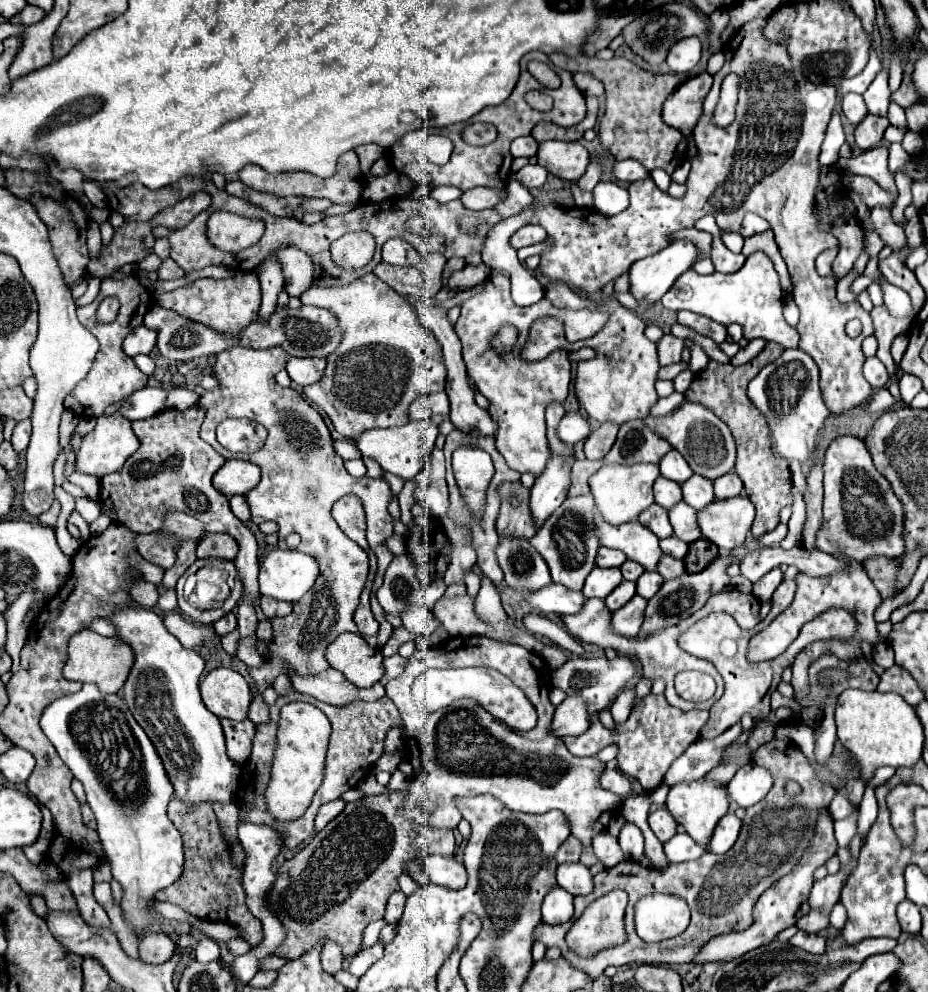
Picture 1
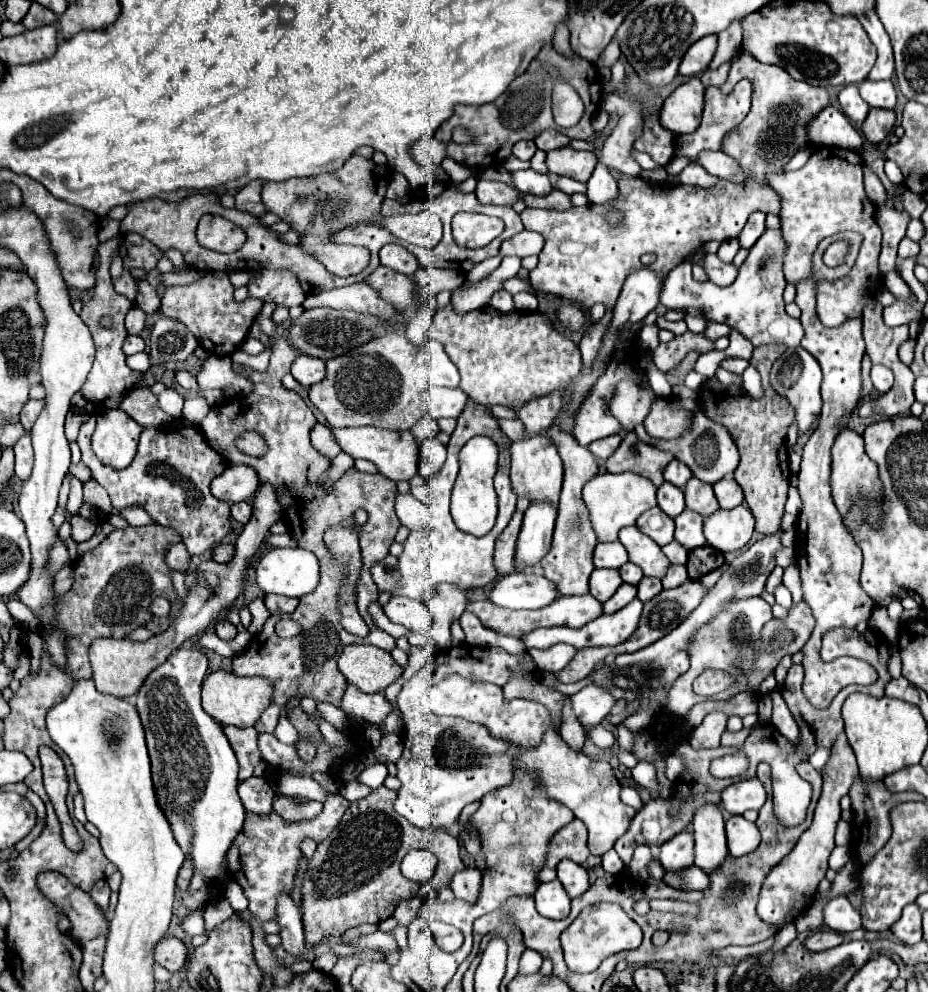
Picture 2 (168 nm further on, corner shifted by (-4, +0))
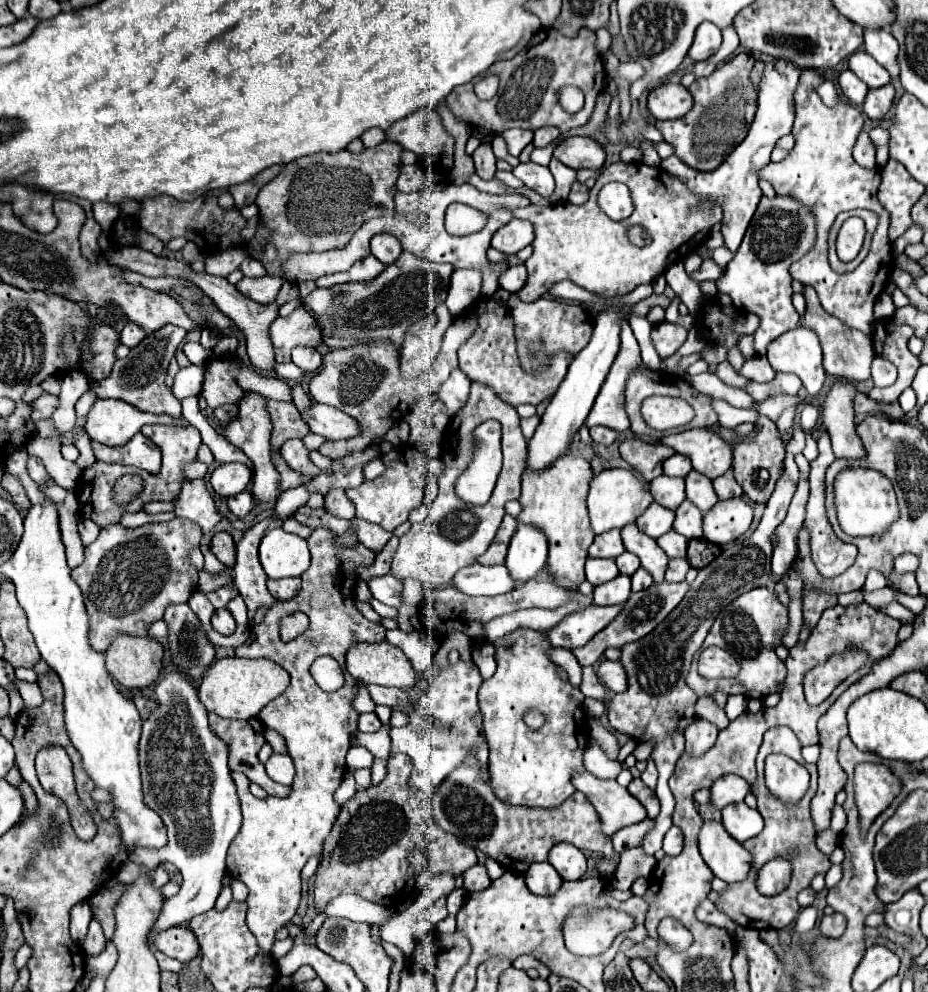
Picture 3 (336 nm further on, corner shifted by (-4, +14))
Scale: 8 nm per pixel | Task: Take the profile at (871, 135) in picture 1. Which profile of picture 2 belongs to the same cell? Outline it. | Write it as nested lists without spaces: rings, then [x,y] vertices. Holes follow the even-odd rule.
[[[872,108],[862,124],[862,134],[870,144],[880,144],[892,132],[894,122],[896,122],[896,114],[892,110],[886,112],[886,110]]]

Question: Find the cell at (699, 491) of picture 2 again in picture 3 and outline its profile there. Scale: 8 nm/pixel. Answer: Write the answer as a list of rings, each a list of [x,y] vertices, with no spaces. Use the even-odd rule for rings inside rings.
[[[696,470],[686,476],[686,498],[702,512],[708,512],[718,502],[718,496],[712,488],[712,480]]]

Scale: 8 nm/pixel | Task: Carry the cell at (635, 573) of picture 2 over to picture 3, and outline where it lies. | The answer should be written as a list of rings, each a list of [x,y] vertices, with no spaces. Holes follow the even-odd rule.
[[[624,552],[624,554],[620,554],[620,556],[616,558],[616,566],[618,566],[620,574],[624,574],[624,576],[632,576],[632,574],[640,568],[640,562],[638,562],[638,558],[636,558],[634,554]]]

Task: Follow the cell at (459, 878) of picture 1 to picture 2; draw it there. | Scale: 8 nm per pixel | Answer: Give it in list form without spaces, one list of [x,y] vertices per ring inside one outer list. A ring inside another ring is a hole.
[[[464,868],[452,876],[450,888],[456,898],[474,902],[480,892],[480,882],[482,882],[482,872],[478,868]]]

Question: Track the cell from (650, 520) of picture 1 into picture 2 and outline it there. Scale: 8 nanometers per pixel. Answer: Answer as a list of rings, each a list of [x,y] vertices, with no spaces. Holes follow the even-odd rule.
[[[658,506],[650,508],[648,512],[644,512],[636,526],[648,534],[658,546],[664,546],[668,542],[674,540],[674,520],[670,516],[666,516]]]

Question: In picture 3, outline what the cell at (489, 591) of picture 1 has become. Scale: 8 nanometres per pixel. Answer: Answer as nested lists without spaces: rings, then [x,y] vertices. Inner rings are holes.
[[[586,606],[570,616],[566,616],[562,622],[558,622],[554,628],[548,630],[548,638],[552,646],[560,648],[580,648],[584,646],[594,634],[598,634],[602,628],[606,628],[616,616],[622,606]]]

